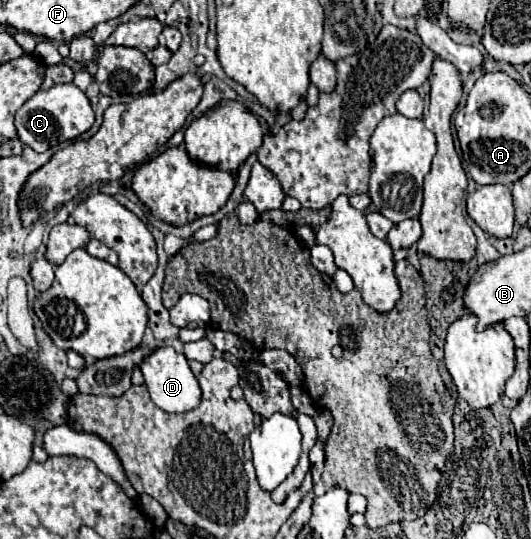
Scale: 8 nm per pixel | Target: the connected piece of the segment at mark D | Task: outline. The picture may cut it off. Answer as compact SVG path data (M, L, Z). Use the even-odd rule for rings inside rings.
M158 347L142 359L140 369L142 369L142 375L144 375L152 401L166 413L186 413L186 411L192 411L194 407L198 407L200 387L198 387L194 373L190 371L188 359L182 353L176 353L172 347Z

